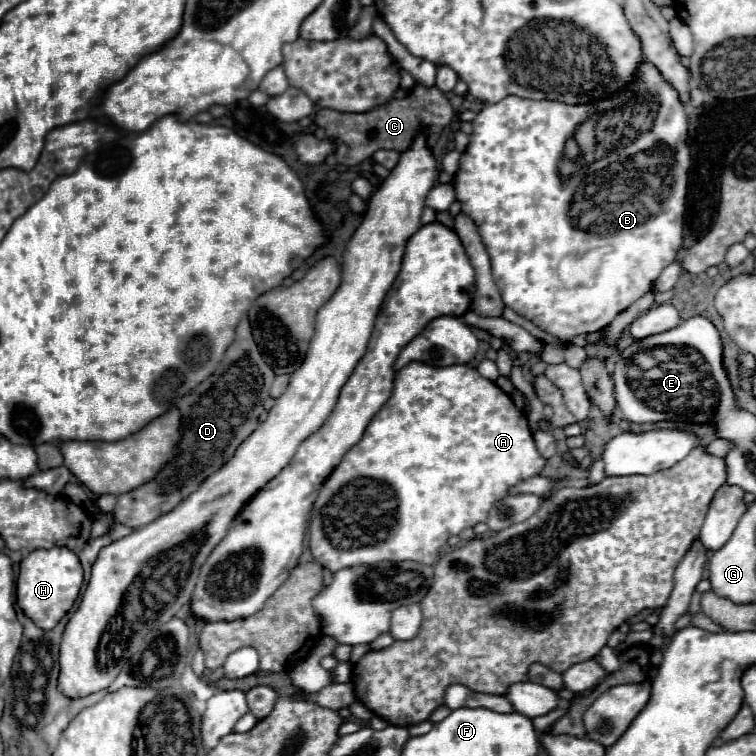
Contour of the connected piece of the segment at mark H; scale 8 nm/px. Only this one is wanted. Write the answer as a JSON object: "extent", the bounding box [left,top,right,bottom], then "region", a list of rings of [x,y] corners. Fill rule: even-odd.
{"extent":[17,547,83,629],"region":[[[51,547],[31,551],[21,561],[17,577],[17,605],[41,629],[53,629],[61,617],[73,607],[83,585],[83,567],[75,551],[67,547]]]}

